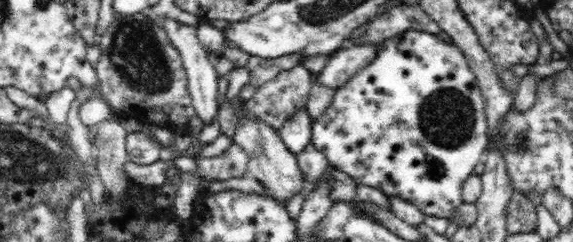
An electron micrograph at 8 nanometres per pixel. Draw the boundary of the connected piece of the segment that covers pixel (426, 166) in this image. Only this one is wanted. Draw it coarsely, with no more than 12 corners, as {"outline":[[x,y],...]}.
{"outline":[[392,36],[313,122],[329,166],[449,219],[489,142],[464,54]]}

